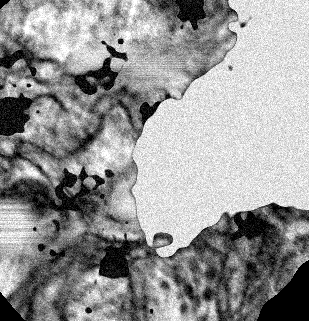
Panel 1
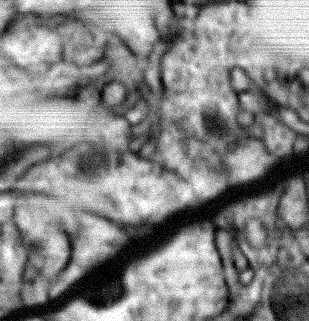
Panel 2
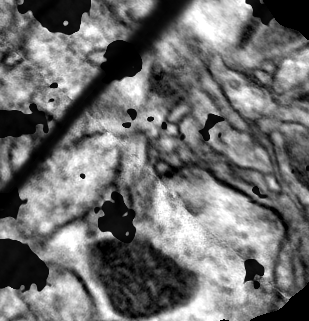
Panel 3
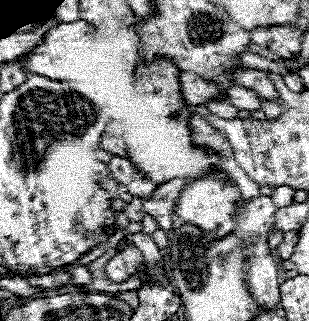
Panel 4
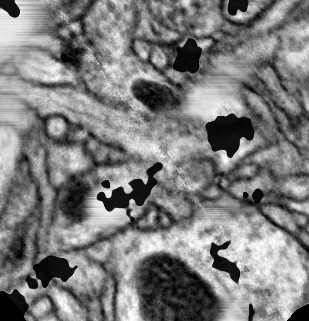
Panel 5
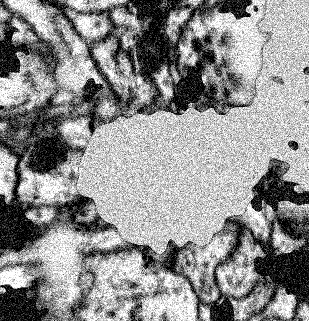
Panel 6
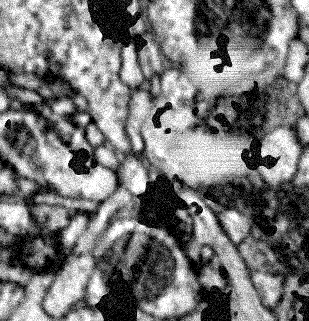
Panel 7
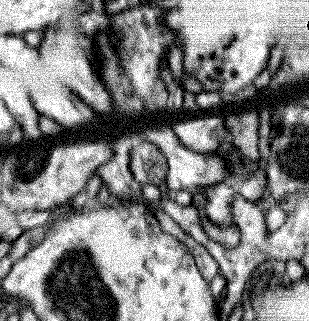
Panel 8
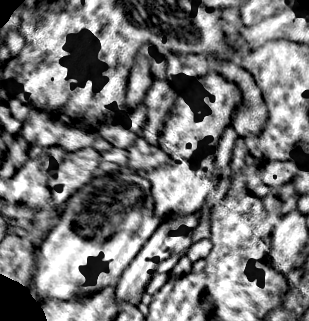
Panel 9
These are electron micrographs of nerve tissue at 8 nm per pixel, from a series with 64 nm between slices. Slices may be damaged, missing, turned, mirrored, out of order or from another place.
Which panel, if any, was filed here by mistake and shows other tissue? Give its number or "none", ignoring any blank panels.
7

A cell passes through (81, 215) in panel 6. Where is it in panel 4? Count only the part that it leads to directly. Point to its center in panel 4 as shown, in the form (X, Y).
(111, 140)

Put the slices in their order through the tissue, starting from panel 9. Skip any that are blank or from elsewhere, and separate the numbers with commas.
9, 4, 3, 2, 5, 8, 1, 6

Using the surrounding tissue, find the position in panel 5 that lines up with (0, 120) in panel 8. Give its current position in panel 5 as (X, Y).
(13, 147)

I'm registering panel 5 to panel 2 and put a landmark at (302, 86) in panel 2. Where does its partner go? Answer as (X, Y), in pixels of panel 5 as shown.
(182, 13)

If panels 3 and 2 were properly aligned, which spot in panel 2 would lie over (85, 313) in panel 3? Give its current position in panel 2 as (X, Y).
(48, 280)

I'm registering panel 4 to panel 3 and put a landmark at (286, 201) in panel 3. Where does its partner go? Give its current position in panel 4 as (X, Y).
(49, 286)

